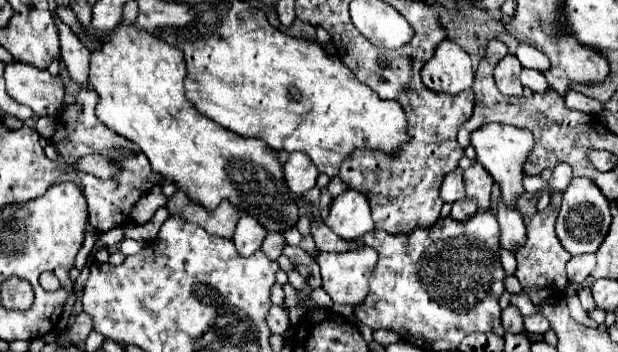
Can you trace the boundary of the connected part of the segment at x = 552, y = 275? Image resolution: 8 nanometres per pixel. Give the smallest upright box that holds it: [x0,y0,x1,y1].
[516,192,570,304]

